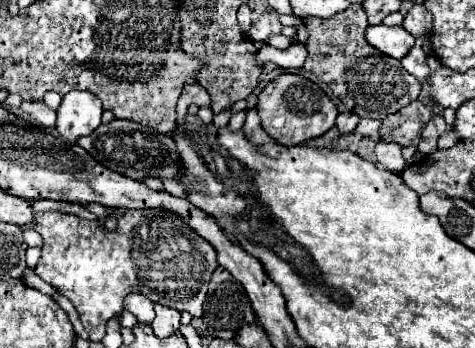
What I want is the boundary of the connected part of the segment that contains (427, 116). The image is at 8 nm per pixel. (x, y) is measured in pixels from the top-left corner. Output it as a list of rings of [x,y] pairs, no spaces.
[[[415,100],[409,106],[401,108],[393,116],[383,118],[379,136],[385,142],[397,142],[401,146],[418,146],[423,126],[431,120],[431,110]]]

